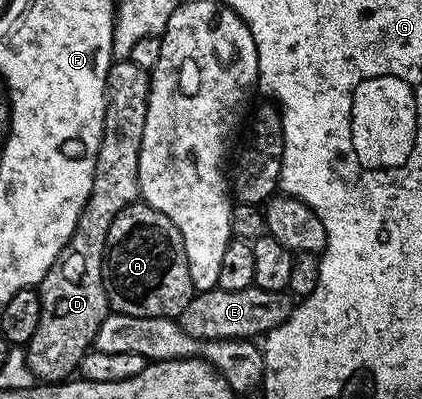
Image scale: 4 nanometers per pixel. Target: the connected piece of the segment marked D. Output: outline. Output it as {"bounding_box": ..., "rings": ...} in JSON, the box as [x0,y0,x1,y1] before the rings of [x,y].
{"bounding_box":[26,59,149,382],"rings":[[[130,59],[113,62],[108,71],[108,94],[104,97],[104,129],[100,139],[100,149],[94,166],[94,182],[86,198],[86,206],[74,226],[74,234],[66,246],[56,256],[56,261],[40,279],[38,291],[42,318],[38,318],[38,330],[26,346],[27,364],[35,379],[40,382],[63,382],[79,369],[80,359],[93,347],[98,326],[110,314],[108,295],[104,289],[104,247],[106,234],[110,234],[110,222],[126,206],[137,203],[140,196],[138,182],[138,158],[142,150],[142,130],[146,130],[146,110],[148,109],[149,69],[138,66]]]}

